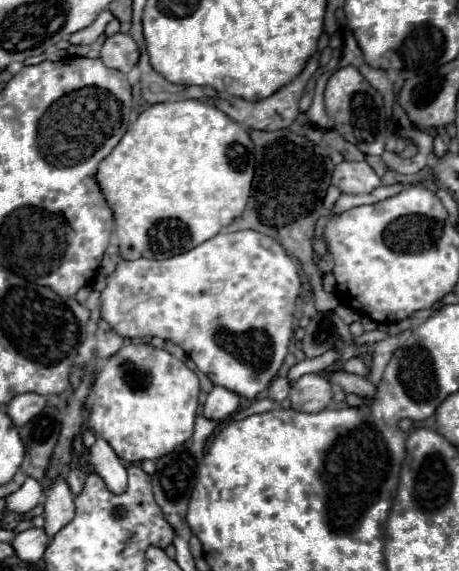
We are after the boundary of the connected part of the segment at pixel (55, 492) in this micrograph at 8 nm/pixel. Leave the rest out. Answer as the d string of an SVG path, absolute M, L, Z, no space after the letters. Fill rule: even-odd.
M59 476L45 488L45 532L49 538L53 538L63 526L67 526L75 516L73 506L73 494Z

